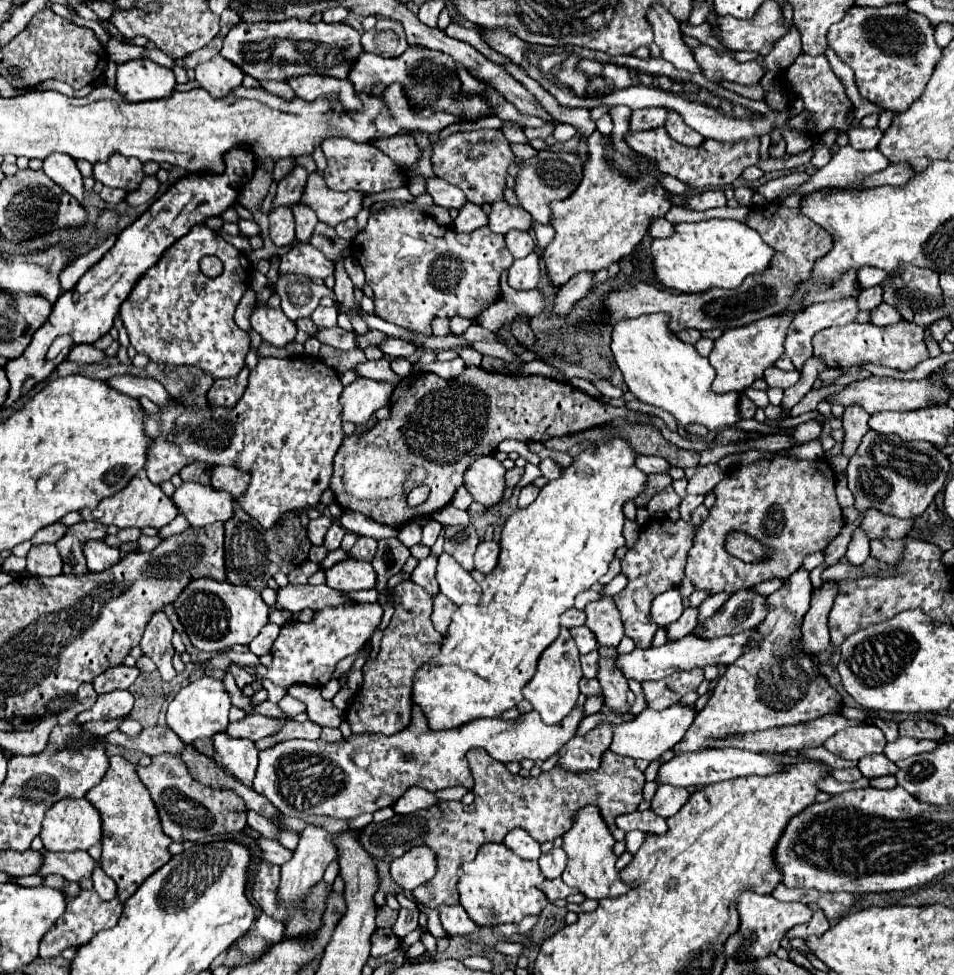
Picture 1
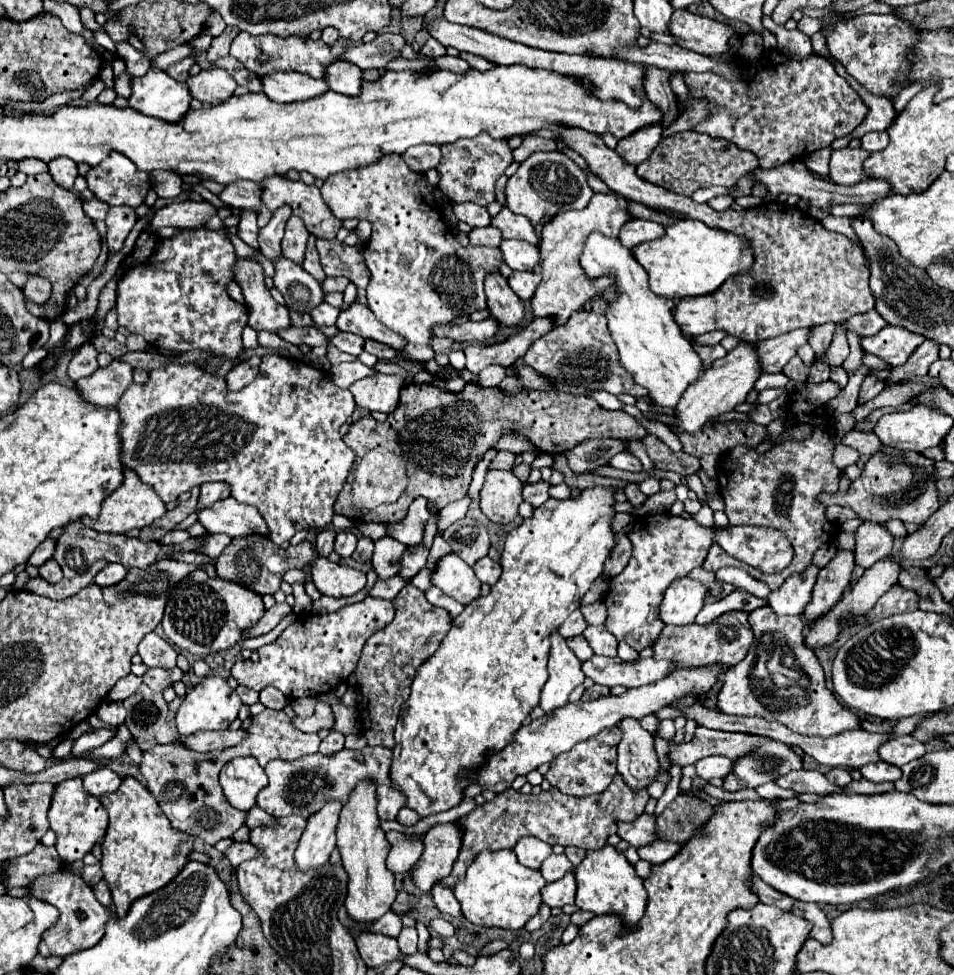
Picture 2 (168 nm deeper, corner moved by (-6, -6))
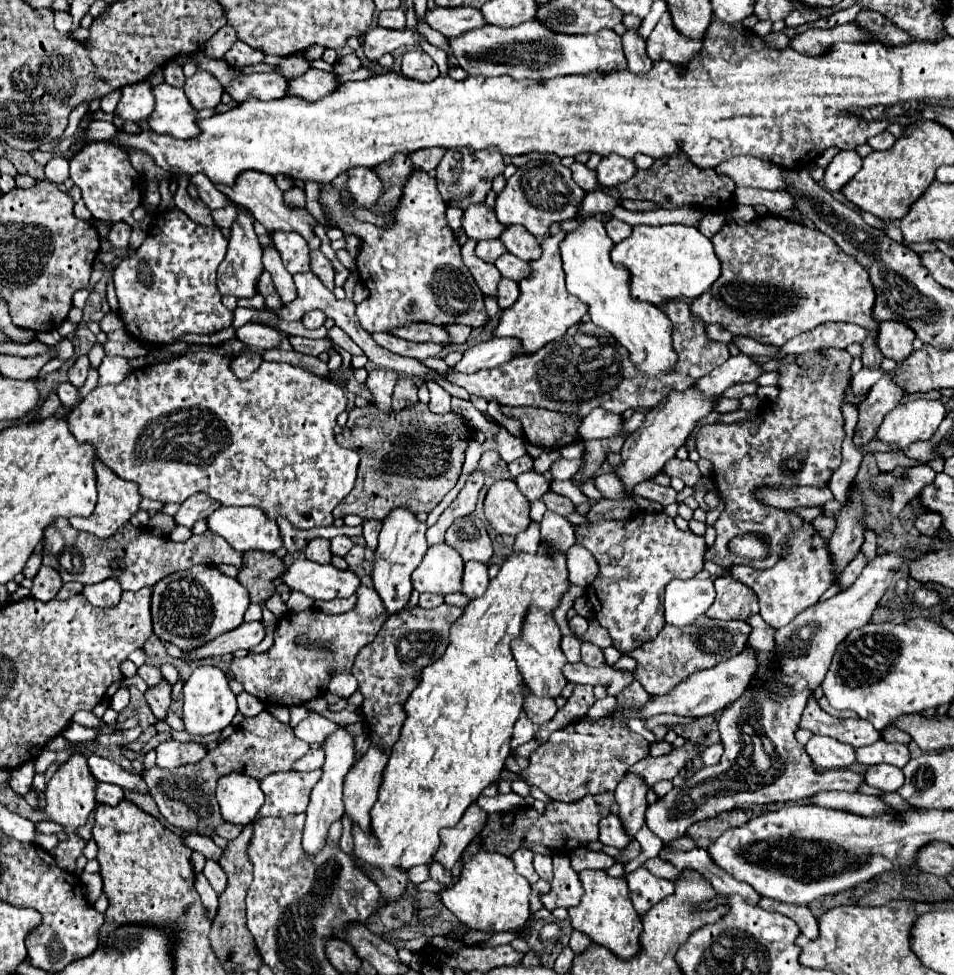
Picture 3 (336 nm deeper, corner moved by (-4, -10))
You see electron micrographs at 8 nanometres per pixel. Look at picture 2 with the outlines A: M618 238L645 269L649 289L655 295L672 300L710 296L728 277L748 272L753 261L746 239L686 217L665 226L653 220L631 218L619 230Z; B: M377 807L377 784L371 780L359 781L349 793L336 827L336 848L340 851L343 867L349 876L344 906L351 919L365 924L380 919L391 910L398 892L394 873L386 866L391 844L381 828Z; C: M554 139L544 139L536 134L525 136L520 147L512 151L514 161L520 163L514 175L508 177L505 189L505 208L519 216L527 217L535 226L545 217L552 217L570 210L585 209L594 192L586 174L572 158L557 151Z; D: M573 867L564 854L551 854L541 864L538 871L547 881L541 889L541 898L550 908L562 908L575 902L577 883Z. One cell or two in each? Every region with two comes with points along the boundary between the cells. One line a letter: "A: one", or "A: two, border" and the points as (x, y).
A: two, border (664, 226), (664, 232), (660, 236), (640, 242), (630, 249)
B: one
C: two, border (556, 150), (532, 152), (520, 164)
D: two, border (572, 868), (569, 868), (560, 878), (547, 882)

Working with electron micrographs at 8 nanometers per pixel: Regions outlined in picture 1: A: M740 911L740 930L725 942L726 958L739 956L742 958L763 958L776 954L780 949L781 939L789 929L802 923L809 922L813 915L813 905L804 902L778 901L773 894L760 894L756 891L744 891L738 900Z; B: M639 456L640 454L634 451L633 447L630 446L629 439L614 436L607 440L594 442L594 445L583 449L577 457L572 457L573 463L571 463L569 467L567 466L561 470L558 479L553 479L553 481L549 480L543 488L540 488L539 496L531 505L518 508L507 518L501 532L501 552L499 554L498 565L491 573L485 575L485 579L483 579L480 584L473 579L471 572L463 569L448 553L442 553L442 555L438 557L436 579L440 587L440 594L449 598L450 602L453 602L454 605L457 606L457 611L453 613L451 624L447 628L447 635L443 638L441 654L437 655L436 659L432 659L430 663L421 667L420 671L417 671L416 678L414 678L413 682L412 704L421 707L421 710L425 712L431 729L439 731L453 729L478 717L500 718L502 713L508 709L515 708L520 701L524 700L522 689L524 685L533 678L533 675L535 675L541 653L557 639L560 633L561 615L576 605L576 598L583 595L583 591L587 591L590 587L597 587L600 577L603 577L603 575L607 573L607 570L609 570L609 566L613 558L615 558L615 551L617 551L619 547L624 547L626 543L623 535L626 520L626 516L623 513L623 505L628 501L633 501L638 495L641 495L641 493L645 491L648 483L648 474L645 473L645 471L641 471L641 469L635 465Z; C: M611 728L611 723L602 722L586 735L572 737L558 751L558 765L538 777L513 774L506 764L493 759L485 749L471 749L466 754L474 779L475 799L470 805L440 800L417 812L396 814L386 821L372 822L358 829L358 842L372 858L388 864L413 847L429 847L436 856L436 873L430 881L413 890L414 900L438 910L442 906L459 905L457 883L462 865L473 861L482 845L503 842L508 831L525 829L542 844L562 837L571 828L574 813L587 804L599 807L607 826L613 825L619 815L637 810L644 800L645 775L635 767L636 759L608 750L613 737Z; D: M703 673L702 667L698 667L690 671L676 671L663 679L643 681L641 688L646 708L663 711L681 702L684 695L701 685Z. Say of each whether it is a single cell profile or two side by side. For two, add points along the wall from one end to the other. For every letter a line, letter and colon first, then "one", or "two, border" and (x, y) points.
A: one
B: two, border (480, 584), (480, 601), (477, 604), (468, 603), (457, 608)
C: two, border (607, 750), (601, 755), (600, 762), (594, 769), (575, 771), (557, 765)
D: one

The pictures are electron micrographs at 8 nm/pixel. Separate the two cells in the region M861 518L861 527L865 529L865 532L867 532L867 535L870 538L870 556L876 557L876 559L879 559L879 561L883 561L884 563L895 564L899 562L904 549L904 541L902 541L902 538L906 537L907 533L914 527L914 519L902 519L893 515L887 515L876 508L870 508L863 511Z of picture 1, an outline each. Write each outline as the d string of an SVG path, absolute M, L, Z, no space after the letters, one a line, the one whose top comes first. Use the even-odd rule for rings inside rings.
M876 508L863 511L861 518L861 527L865 529L870 540L879 538L879 536L902 540L914 527L914 519L902 519L887 515Z
M879 536L870 540L870 556L884 563L895 564L901 560L904 541L893 540L890 537Z

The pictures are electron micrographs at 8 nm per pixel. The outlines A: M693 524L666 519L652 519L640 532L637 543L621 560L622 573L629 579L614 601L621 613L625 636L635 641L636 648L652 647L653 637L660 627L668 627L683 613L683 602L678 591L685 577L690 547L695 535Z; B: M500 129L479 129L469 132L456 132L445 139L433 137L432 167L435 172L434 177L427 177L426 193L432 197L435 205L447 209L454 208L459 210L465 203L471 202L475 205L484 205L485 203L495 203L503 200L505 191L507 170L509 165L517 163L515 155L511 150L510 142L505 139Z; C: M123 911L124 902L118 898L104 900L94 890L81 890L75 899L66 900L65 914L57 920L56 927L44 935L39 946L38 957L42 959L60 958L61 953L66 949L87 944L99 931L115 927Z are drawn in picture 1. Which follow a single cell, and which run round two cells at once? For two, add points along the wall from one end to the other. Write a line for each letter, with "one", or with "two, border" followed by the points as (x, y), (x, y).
A: two, border (677, 589), (669, 588), (664, 590), (650, 605), (650, 617), (660, 626)
B: two, border (435, 176), (444, 177), (454, 184), (468, 201)
C: one

